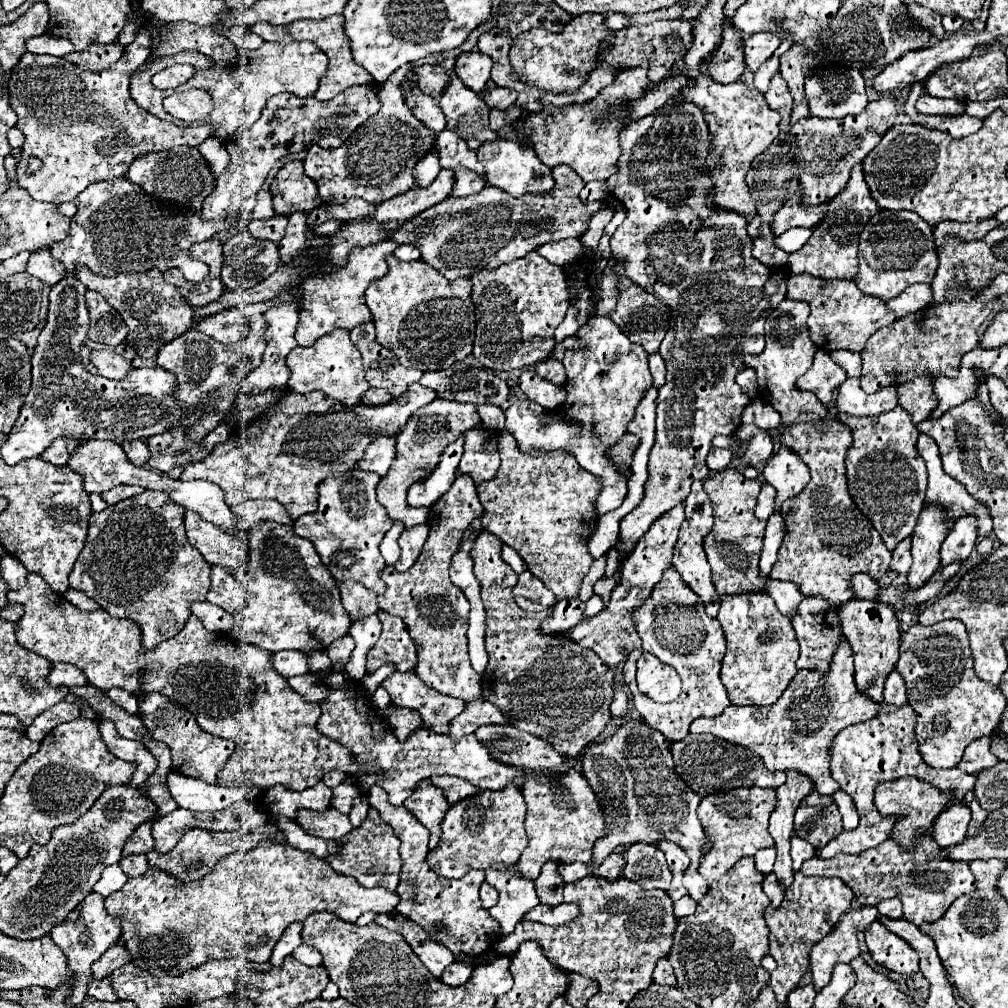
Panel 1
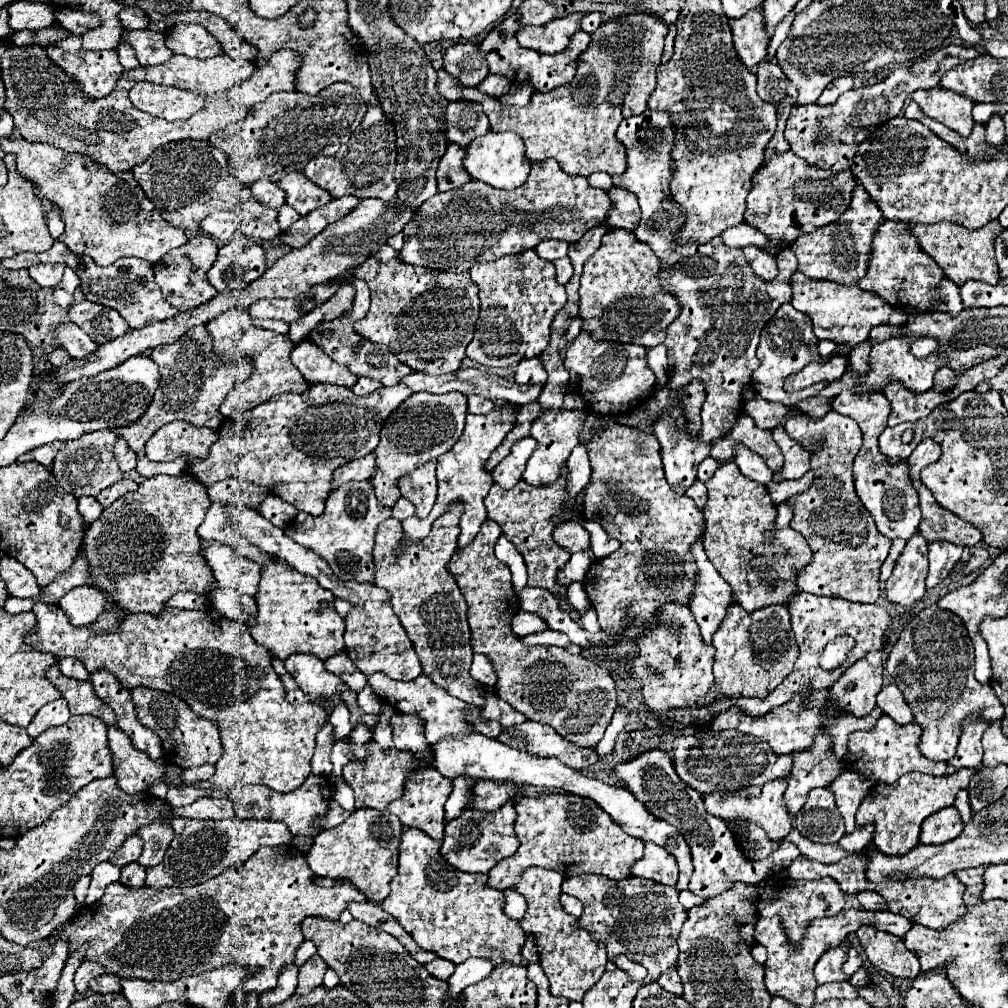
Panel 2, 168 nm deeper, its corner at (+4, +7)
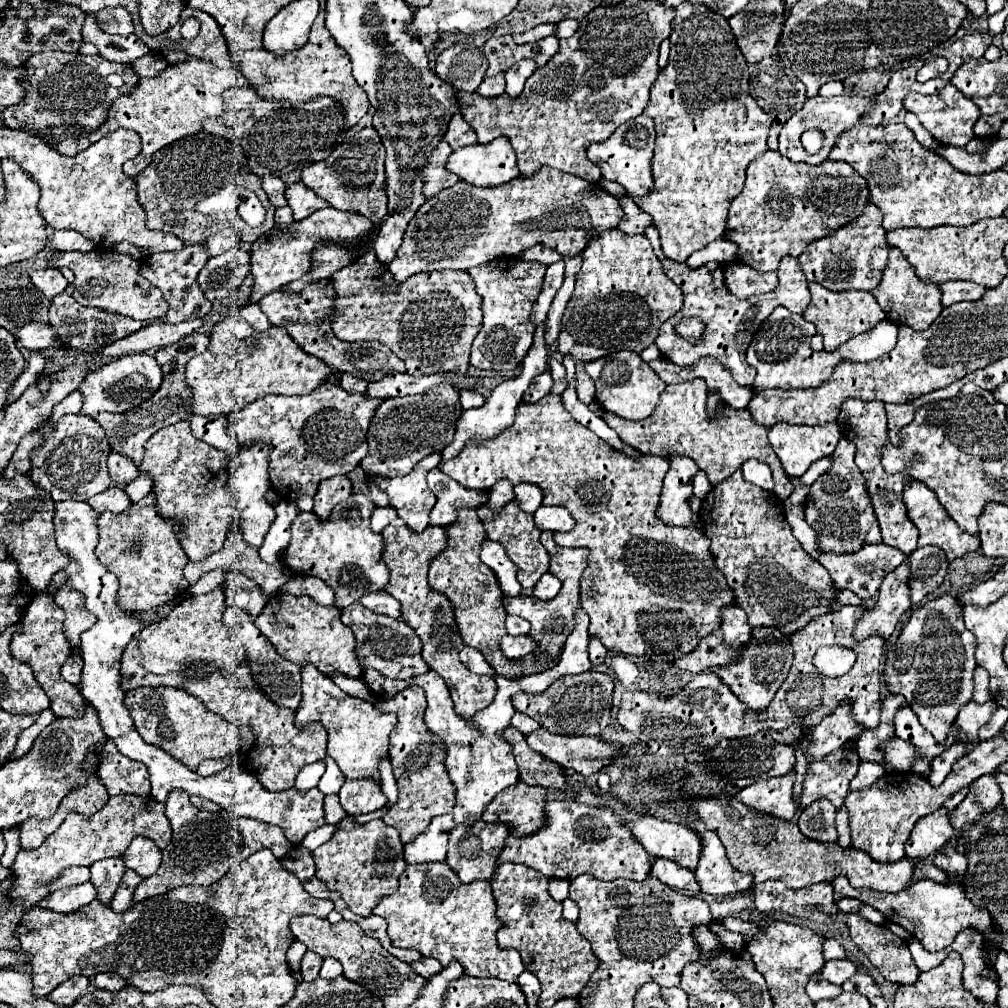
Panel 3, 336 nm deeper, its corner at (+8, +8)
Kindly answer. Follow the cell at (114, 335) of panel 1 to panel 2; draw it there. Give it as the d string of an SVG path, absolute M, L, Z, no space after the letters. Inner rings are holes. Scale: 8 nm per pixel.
M82 290L74 292L74 304L68 310L68 320L80 326L98 344L106 344L128 330L128 324L116 310L88 302Z

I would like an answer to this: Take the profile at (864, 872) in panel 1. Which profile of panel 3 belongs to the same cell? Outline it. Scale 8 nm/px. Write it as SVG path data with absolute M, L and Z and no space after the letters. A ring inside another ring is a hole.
M838 875L836 879L832 879L832 887L834 893L838 893L840 897L858 897L866 905L872 905L882 915L886 915L888 921L898 923L908 933L918 937L928 951L938 951L942 947L948 947L954 941L956 933L960 933L964 927L980 927L980 931L986 933L988 927L992 925L990 913L986 909L972 905L972 901L964 895L964 889L958 883L936 883L932 879L922 879L912 887L908 887L906 891L880 893L872 889L854 889L848 883L846 875Z

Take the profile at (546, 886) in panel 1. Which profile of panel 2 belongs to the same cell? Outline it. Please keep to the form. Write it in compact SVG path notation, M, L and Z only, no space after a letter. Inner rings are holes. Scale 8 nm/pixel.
M538 866L526 868L520 882L514 886L516 892L524 894L528 904L526 914L518 924L528 936L536 938L536 948L540 948L540 966L550 980L550 994L564 996L568 1000L582 1000L606 968L606 946L600 940L592 940L592 936L578 926L576 916L564 912L560 904L562 880L562 874L554 870Z

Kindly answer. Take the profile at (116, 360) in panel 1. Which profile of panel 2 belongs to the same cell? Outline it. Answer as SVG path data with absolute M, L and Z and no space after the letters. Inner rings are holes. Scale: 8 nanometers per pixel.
M64 322L54 330L54 338L56 338L56 346L64 348L68 352L68 356L72 358L86 358L88 354L92 354L96 350L96 342L92 342L84 330L80 330L76 324L72 322Z

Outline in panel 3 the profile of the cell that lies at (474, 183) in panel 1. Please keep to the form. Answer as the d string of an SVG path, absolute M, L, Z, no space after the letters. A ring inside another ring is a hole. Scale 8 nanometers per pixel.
M440 141L438 147L428 157L428 163L422 171L426 199L434 197L438 191L442 191L446 187L452 187L458 181L458 177L446 169L446 161L450 155L452 155L452 147L448 147L446 141Z

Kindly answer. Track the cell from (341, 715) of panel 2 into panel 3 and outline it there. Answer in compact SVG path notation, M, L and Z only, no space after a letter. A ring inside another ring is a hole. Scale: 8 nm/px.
M330 755L324 759L324 763L326 763L326 771L324 771L324 775L322 775L320 783L318 783L318 789L324 795L338 793L340 787L342 787L342 783L344 783L344 773L336 767L336 761Z

